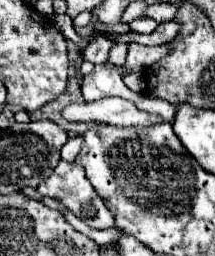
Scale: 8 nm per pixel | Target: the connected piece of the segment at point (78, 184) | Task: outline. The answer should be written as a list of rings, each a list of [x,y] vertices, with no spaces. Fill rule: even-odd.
[[[60,160],[54,172],[42,182],[42,194],[60,200],[90,228],[104,230],[114,226],[110,210],[104,206],[102,198],[98,198],[96,190],[84,178],[82,166],[76,162],[68,164]]]

